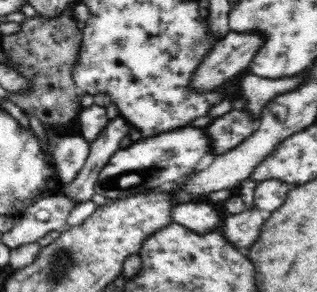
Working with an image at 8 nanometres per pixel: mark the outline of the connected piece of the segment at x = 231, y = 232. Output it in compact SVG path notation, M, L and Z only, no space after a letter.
M256 207L246 208L239 214L226 214L222 221L224 236L236 247L250 247L264 225L264 213Z

